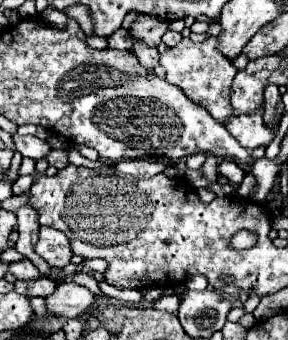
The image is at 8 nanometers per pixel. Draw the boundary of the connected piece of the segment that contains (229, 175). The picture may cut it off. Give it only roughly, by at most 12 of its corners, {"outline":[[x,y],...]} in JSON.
{"outline":[[223,160],[219,174],[227,182],[239,184],[239,166]]}

